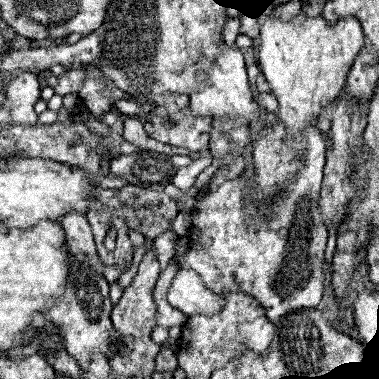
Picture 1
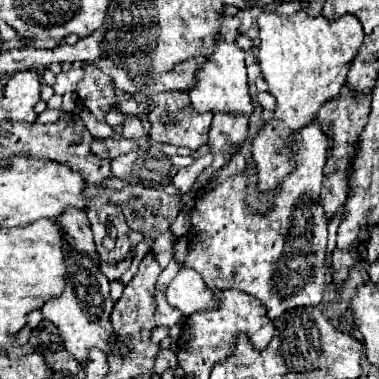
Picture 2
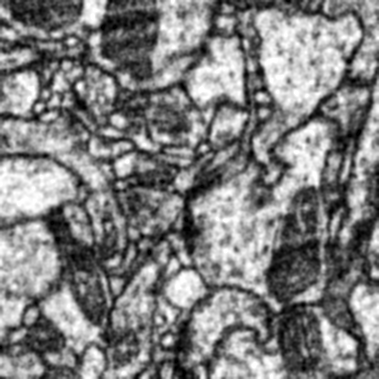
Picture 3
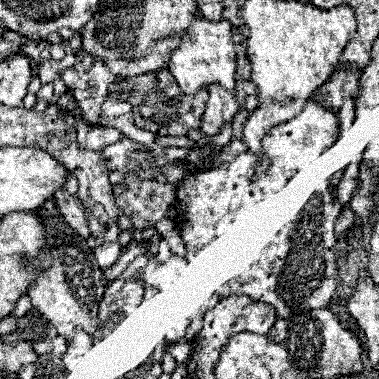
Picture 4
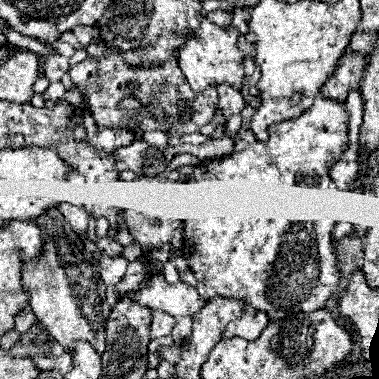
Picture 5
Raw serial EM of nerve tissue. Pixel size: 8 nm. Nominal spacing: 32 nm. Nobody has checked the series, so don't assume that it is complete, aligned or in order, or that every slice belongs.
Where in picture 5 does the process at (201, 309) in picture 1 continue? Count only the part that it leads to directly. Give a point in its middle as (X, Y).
(178, 300)

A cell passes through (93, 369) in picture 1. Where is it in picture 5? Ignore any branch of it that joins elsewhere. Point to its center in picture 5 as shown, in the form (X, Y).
(87, 364)

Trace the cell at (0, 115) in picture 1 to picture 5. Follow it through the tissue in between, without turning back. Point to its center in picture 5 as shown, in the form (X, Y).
(15, 78)

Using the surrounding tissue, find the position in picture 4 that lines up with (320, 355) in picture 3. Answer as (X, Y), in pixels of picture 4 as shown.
(325, 361)

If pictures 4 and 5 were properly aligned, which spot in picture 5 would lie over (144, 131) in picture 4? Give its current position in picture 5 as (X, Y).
(156, 131)

